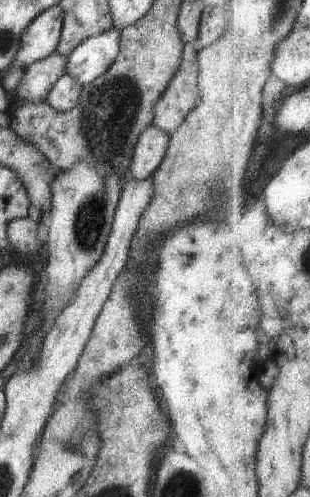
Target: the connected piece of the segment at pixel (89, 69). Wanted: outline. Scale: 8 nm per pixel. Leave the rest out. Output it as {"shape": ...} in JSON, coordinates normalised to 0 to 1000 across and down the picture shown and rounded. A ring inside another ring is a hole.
{"shape":[[[358,54],[319,72],[271,80],[216,113],[210,149],[242,157],[261,173],[319,157],[384,113],[384,64]]]}

